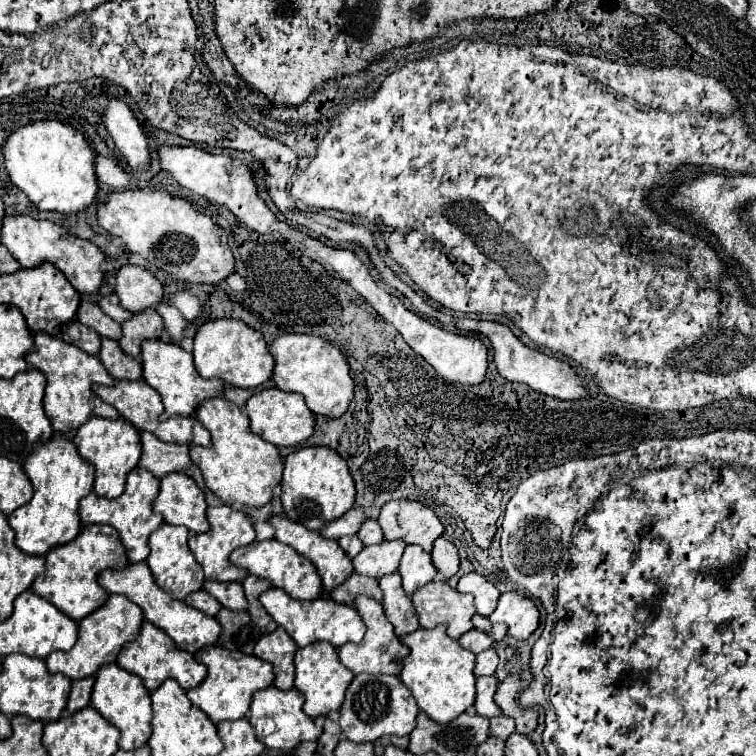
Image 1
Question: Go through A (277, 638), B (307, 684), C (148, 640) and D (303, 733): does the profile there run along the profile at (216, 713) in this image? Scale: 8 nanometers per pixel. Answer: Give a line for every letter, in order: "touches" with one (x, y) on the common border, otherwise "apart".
A: touches (267, 662)
B: apart
C: touches (206, 674)
D: touches (253, 695)

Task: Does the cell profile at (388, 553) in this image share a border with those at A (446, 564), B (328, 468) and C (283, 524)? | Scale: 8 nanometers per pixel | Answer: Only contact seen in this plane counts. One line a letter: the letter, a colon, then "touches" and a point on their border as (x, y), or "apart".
A: apart
B: apart
C: touches (353, 564)

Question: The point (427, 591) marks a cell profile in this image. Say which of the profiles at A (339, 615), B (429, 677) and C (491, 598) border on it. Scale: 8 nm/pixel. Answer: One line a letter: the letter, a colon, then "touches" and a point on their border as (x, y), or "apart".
A: apart
B: touches (441, 625)
C: touches (469, 594)

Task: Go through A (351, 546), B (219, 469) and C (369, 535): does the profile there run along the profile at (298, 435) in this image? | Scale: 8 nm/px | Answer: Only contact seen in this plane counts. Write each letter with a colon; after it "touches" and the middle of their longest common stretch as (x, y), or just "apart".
A: apart
B: touches (255, 432)
C: apart

